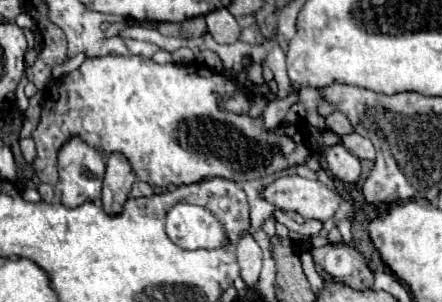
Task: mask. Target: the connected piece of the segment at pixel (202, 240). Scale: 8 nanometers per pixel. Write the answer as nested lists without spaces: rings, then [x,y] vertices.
[[[176,203],[168,213],[168,237],[184,249],[216,249],[227,243],[223,226],[204,207]]]

